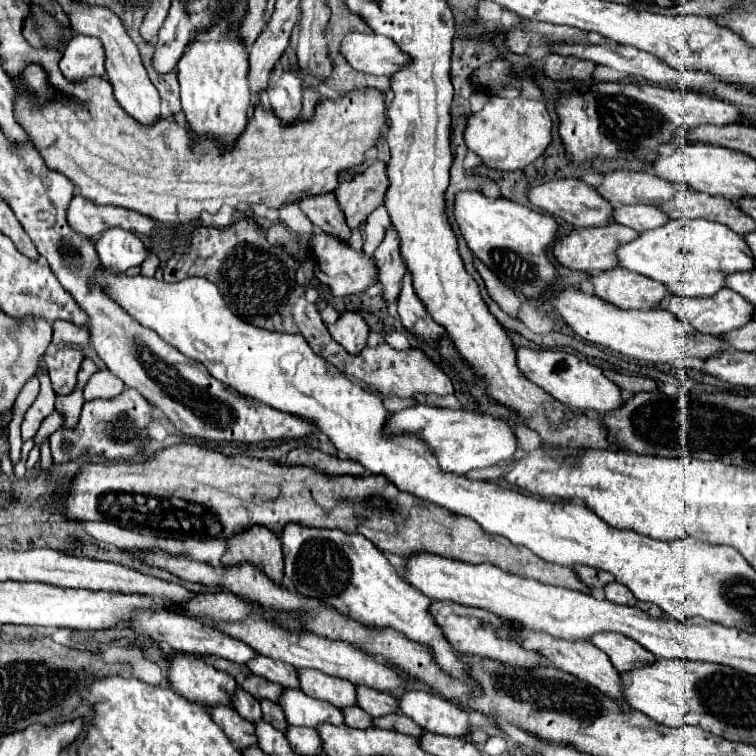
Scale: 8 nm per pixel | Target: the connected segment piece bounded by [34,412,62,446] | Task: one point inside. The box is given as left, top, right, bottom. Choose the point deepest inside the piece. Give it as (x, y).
(54, 421)

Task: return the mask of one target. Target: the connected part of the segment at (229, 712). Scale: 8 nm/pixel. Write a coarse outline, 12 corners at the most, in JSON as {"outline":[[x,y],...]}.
{"outline":[[232,706],[206,710],[236,748],[256,744],[254,724]]}

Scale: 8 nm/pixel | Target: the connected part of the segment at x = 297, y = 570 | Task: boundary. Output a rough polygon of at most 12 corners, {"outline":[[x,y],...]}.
{"outline":[[288,524],[304,596],[428,644],[466,680],[430,598],[362,534]]}

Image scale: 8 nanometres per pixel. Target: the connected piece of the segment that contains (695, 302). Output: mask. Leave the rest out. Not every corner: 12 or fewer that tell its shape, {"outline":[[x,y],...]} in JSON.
{"outline":[[728,288],[708,298],[670,294],[658,308],[716,336],[752,320],[754,306]]}

